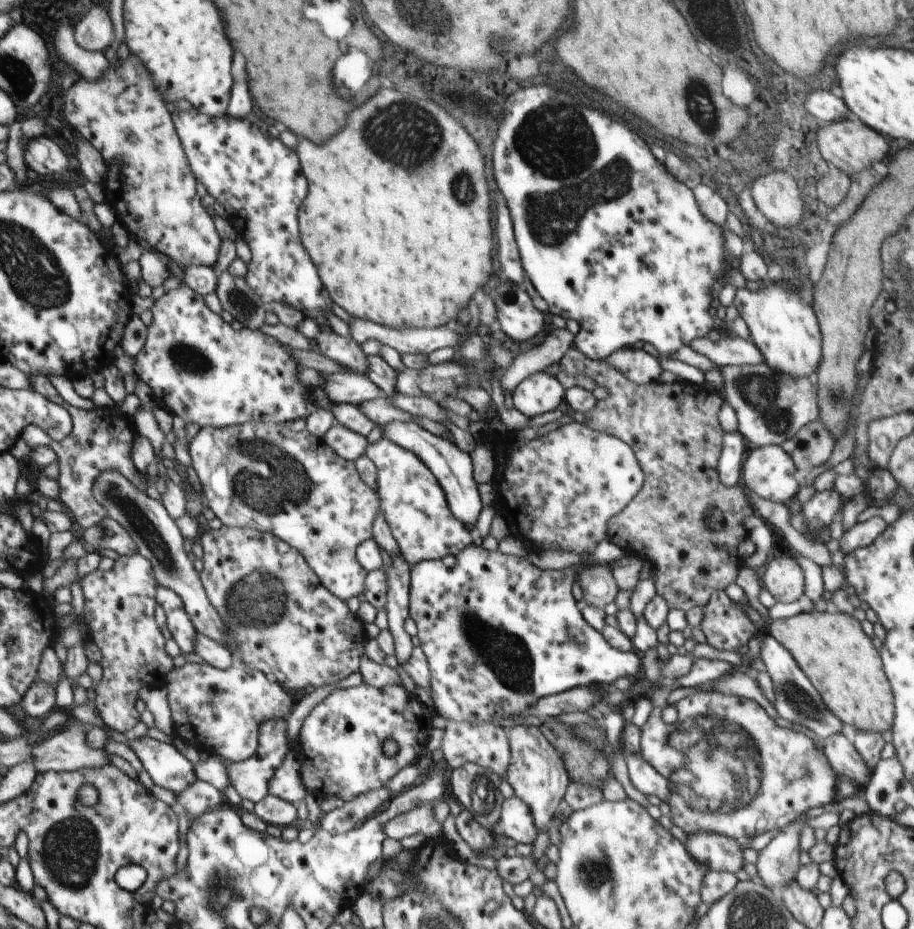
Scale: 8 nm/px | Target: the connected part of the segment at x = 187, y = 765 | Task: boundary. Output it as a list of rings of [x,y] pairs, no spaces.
[[[130,735],[129,747],[138,756],[146,772],[156,785],[174,793],[186,790],[198,780],[194,765],[174,745],[166,744],[151,736]]]

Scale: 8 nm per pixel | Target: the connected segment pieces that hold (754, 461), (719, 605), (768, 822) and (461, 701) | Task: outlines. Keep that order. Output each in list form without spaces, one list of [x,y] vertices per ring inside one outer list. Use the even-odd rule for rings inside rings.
[[[781,445],[752,450],[741,469],[741,484],[770,502],[784,503],[798,490],[797,468]]]
[[[714,591],[707,605],[703,607],[704,614],[700,629],[704,630],[705,642],[712,645],[716,650],[738,651],[754,636],[757,635],[756,624],[746,615],[740,603],[732,601],[726,591]]]
[[[714,692],[686,694],[686,698],[682,698],[674,705],[667,705],[664,709],[654,708],[640,730],[642,756],[661,775],[669,779],[672,787],[671,800],[668,802],[671,807],[669,818],[674,825],[682,828],[686,835],[700,831],[710,831],[742,841],[748,836],[752,836],[752,834],[756,836],[777,828],[784,829],[799,817],[804,816],[808,810],[814,810],[814,808],[820,808],[820,806],[824,805],[830,806],[835,802],[839,777],[829,765],[824,751],[818,749],[814,740],[810,739],[806,734],[779,726],[755,700]]]
[[[480,543],[467,546],[457,555],[422,561],[411,568],[409,616],[417,624],[417,636],[431,672],[430,690],[438,714],[447,718],[448,721],[498,725],[498,722],[503,718],[528,715],[524,713],[535,705],[539,698],[557,695],[574,687],[612,684],[620,676],[626,676],[632,681],[642,677],[643,666],[640,656],[634,651],[626,652],[611,647],[610,643],[606,642],[604,635],[594,630],[594,627],[590,626],[590,623],[586,622],[582,616],[580,604],[572,595],[574,581],[578,581],[577,572],[576,566],[568,566],[561,571],[540,570],[527,558],[507,555],[499,550],[489,551],[484,549]]]

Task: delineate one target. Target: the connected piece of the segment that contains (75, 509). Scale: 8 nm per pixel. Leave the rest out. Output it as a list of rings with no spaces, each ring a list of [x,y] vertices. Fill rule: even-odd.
[[[29,375],[29,379],[30,389],[44,395],[50,402],[66,408],[73,420],[71,433],[60,442],[49,437],[40,427],[26,429],[22,440],[32,450],[37,446],[48,445],[57,456],[60,470],[57,478],[59,484],[58,498],[74,521],[78,522],[82,528],[87,529],[100,525],[106,517],[109,517],[109,512],[105,509],[105,506],[102,506],[102,503],[99,503],[93,494],[93,486],[96,484],[97,478],[106,471],[119,472],[136,489],[146,493],[146,484],[151,480],[137,469],[133,458],[128,456],[128,448],[132,448],[134,432],[132,430],[128,432],[127,420],[124,420],[125,414],[115,414],[111,407],[104,408],[104,414],[96,412],[96,408],[92,410],[74,408],[60,397],[48,377]],[[112,420],[114,420],[114,428],[112,428]]]

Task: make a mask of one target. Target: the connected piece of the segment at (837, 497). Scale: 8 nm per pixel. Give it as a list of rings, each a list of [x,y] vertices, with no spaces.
[[[816,491],[812,500],[802,505],[803,517],[807,520],[809,532],[803,533],[811,540],[815,538],[815,532],[825,526],[830,526],[832,518],[837,513],[843,496],[838,491]]]

